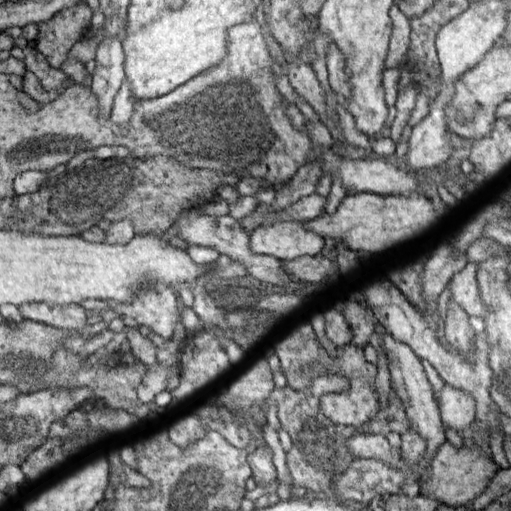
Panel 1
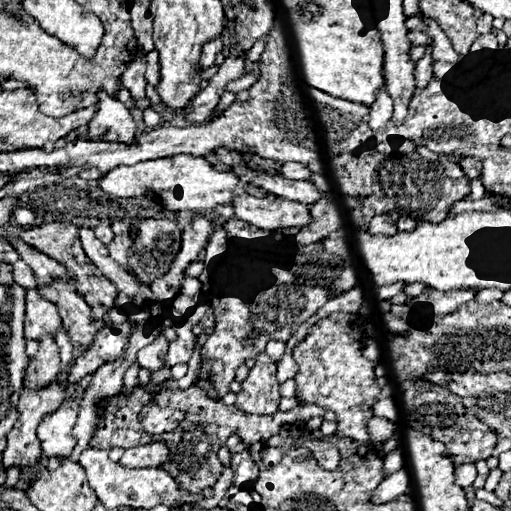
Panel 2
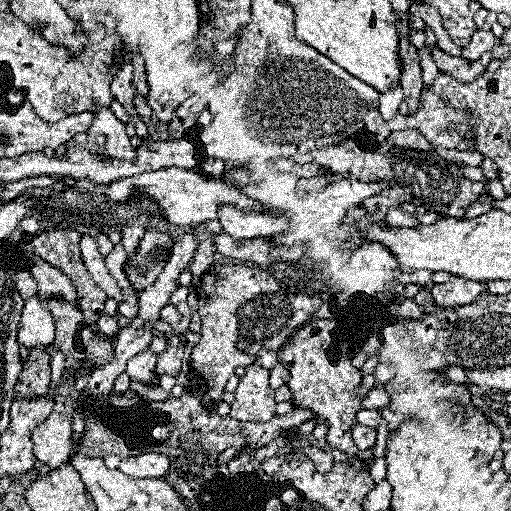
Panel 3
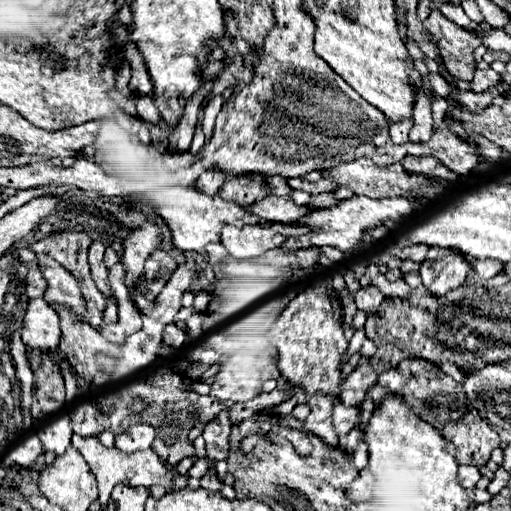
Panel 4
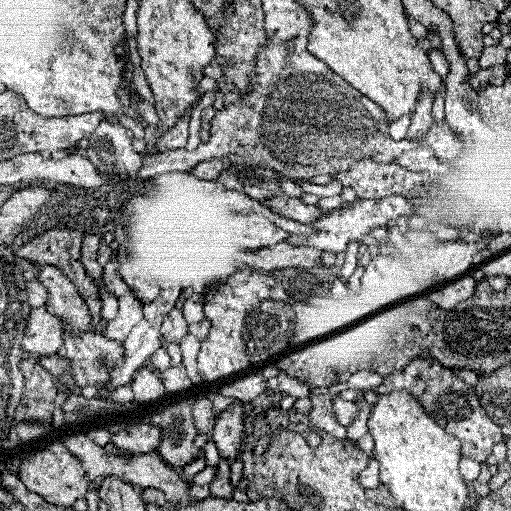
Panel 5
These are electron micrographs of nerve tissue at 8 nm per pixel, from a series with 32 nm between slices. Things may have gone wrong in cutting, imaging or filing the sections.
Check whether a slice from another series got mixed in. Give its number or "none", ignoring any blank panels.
none

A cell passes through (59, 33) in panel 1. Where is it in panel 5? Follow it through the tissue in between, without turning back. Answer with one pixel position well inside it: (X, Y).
(469, 16)

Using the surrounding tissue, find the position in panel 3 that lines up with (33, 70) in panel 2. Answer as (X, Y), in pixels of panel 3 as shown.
(23, 74)

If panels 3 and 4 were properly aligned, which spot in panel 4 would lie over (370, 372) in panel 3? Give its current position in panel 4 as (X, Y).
(359, 346)

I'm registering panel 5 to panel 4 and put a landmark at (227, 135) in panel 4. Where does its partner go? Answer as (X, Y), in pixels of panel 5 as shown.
(225, 137)

